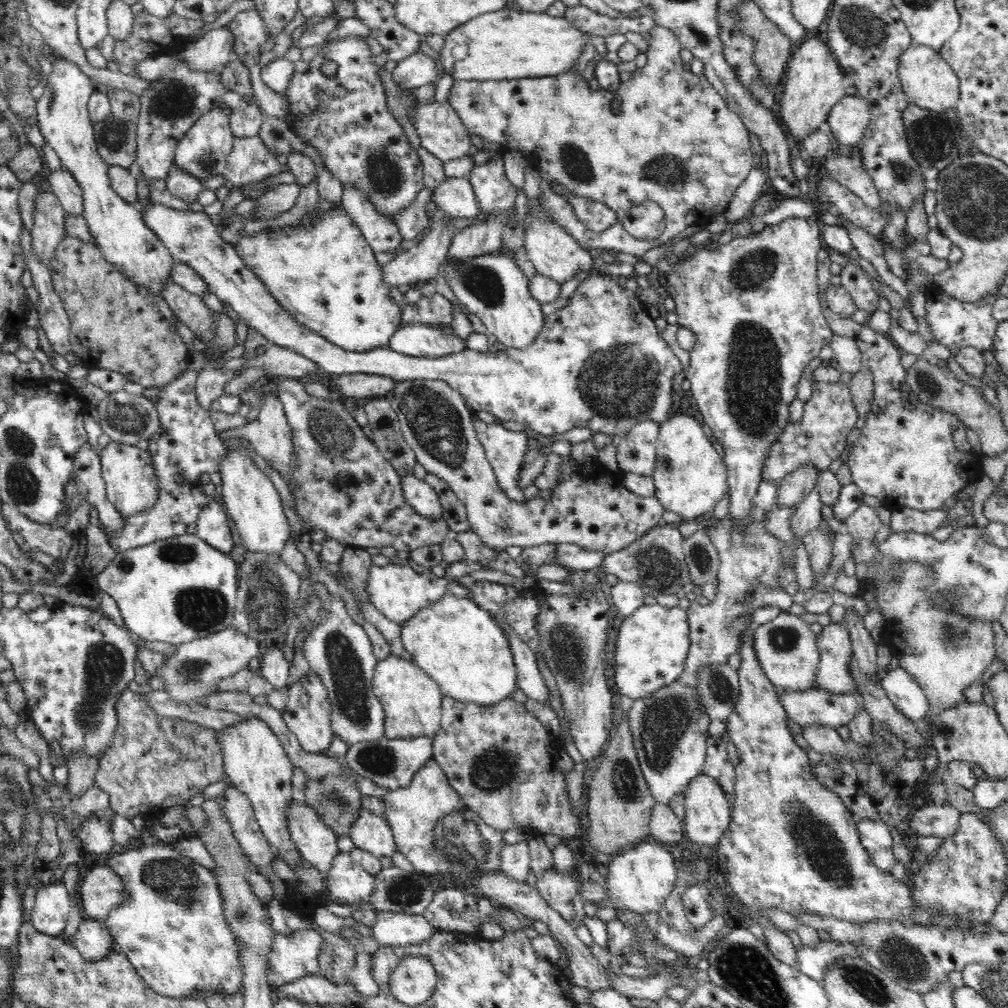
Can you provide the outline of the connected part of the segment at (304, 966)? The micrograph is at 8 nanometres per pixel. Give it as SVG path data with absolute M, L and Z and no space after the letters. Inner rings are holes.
M313 929L288 935L276 933L270 957L269 979L272 986L290 984L298 978L319 972L318 953L323 940Z

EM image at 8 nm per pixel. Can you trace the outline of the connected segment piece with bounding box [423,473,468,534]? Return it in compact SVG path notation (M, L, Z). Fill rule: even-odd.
M427 473L423 480L438 493L443 505L443 519L449 526L451 534L468 529L466 509L464 509L462 501L458 500L458 497L446 485L446 482L441 482L435 474L430 473Z

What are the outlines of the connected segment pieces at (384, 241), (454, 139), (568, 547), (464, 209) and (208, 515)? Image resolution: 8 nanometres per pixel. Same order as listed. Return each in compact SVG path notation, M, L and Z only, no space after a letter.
M346 189L340 204L354 217L374 253L392 254L402 248L403 237L397 225L380 217L360 191Z
M444 73L436 83L435 101L428 104L423 103L423 107L418 112L417 134L419 135L421 146L443 162L455 160L455 158L468 154L471 146L471 136L456 110L449 102L454 83L455 79L449 74Z
M559 542L556 545L559 565L569 570L592 570L608 556L599 548L580 546L577 542Z
M468 176L448 178L434 189L437 206L454 218L474 218L482 210Z
M212 499L200 508L197 518L196 534L210 546L230 553L233 546L232 533L228 526L228 514L220 502Z

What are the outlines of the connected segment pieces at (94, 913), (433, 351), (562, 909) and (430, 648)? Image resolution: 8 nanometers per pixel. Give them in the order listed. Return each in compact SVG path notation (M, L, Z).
M93 865L90 867L85 872L82 880L78 880L77 891L78 904L82 906L80 910L81 916L93 921L104 922L108 912L118 906L118 902L122 900L122 883L120 883L120 878L106 866Z
M404 322L390 337L388 345L402 354L434 358L464 350L466 340L434 325Z
M548 870L536 881L536 887L548 904L558 910L566 921L572 921L575 910L571 899L576 896L577 886L580 886L580 879L571 873L560 873L555 870Z
M448 593L442 601L410 618L400 632L402 643L406 651L412 655L414 663L440 685L443 696L488 706L505 701L516 690L517 668L512 641L496 614L480 607L476 602L471 602L468 598L455 598Z

